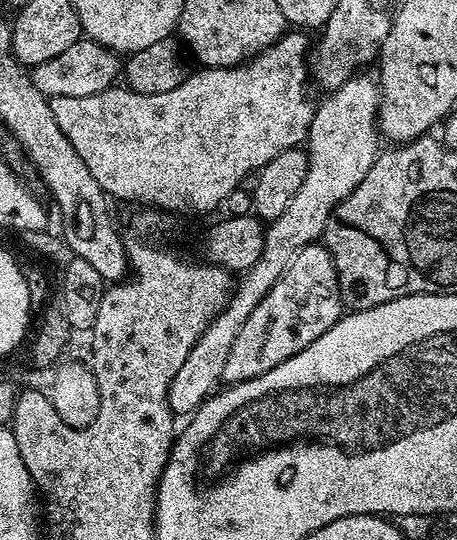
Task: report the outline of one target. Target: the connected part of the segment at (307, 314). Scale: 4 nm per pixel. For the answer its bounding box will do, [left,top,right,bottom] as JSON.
[223,244,342,384]

